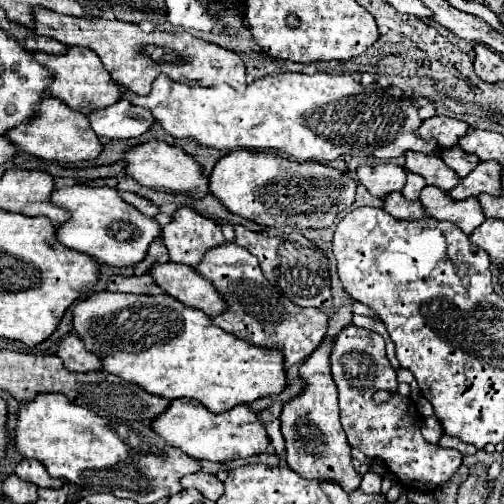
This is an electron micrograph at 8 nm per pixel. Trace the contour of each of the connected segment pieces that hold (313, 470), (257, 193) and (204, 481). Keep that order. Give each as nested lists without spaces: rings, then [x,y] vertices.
[[[334,340],[322,342],[322,346],[300,366],[300,376],[306,380],[304,392],[284,404],[280,422],[282,434],[286,440],[286,464],[304,478],[320,480],[320,482],[336,482],[342,486],[344,492],[354,492],[362,476],[354,470],[350,444],[342,432],[338,414],[338,398],[336,398],[336,384],[330,374],[330,350]]]
[[[234,150],[220,158],[210,174],[210,192],[232,212],[238,216],[244,216],[248,220],[254,220],[262,226],[274,226],[274,228],[330,228],[334,220],[344,214],[352,202],[356,200],[356,182],[326,164],[320,162],[296,162],[280,154],[272,152],[250,152],[250,150]]]
[[[190,474],[186,478],[182,478],[182,486],[184,488],[196,488],[198,492],[204,492],[204,498],[216,502],[222,492],[224,492],[224,484],[214,476],[214,474]]]

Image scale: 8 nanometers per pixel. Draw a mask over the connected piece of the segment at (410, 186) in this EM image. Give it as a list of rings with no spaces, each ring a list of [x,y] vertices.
[[[408,172],[408,180],[406,180],[406,186],[404,186],[402,194],[406,196],[406,200],[418,200],[424,186],[426,186],[426,182],[424,182],[424,178],[420,174]]]

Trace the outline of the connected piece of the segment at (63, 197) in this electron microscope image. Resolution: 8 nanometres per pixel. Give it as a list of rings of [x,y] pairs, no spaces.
[[[76,184],[70,188],[60,188],[52,192],[52,202],[72,214],[72,218],[58,228],[58,240],[72,250],[92,256],[96,262],[108,266],[136,266],[146,258],[148,246],[162,238],[162,226],[138,212],[134,206],[126,204],[114,188],[94,188],[86,184]]]

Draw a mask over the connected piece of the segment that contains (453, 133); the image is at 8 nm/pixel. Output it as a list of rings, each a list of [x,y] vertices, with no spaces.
[[[434,116],[422,122],[422,126],[418,128],[418,136],[422,136],[424,140],[436,138],[440,148],[450,148],[458,144],[458,140],[468,132],[468,128],[470,126],[464,120]]]

